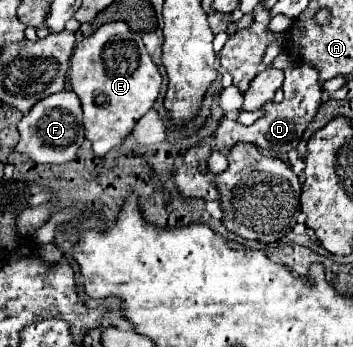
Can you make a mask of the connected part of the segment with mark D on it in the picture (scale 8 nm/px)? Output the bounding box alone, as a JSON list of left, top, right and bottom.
[212,63,322,155]

